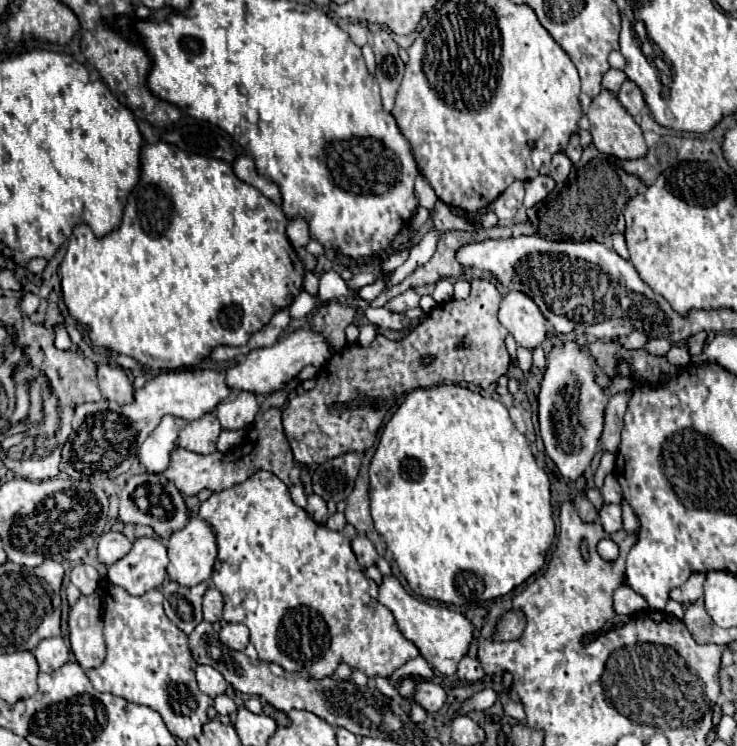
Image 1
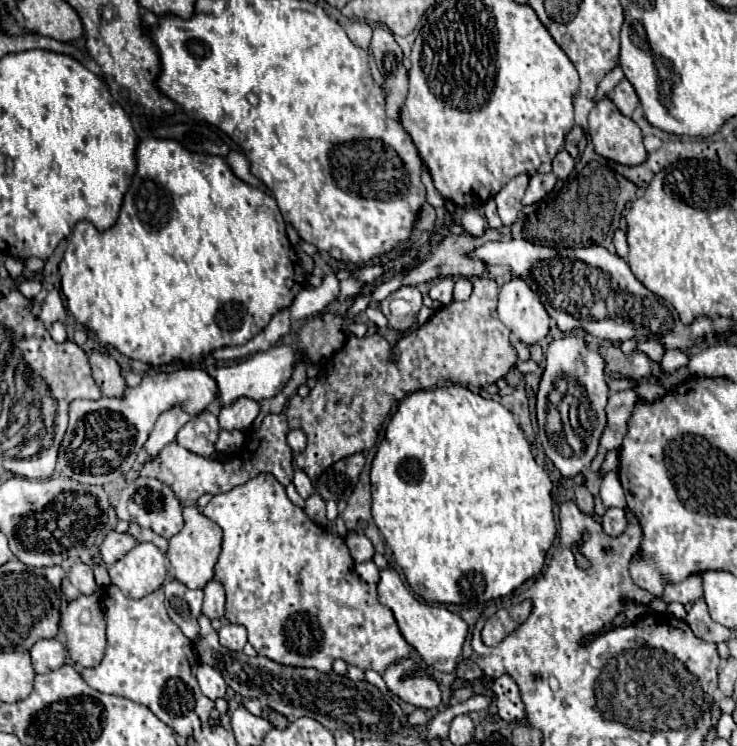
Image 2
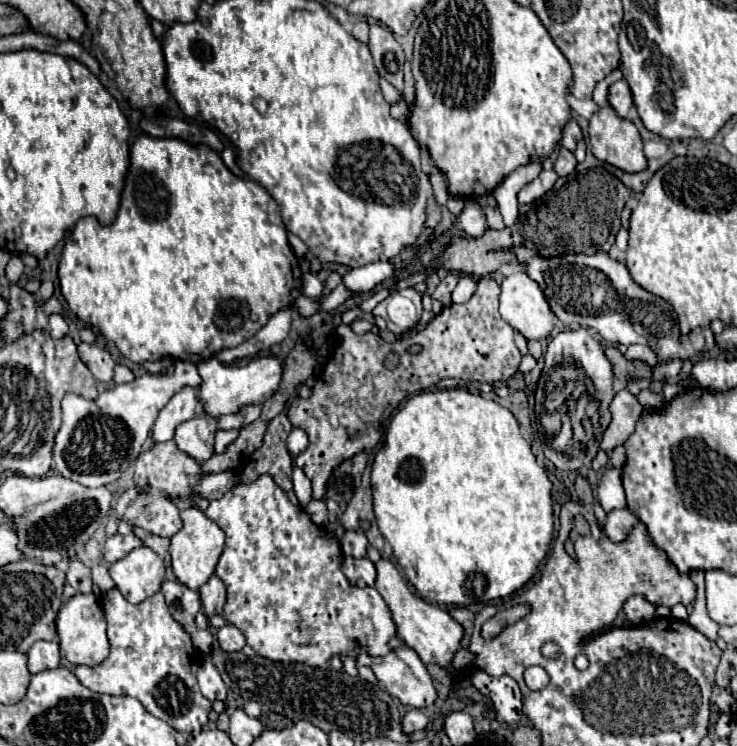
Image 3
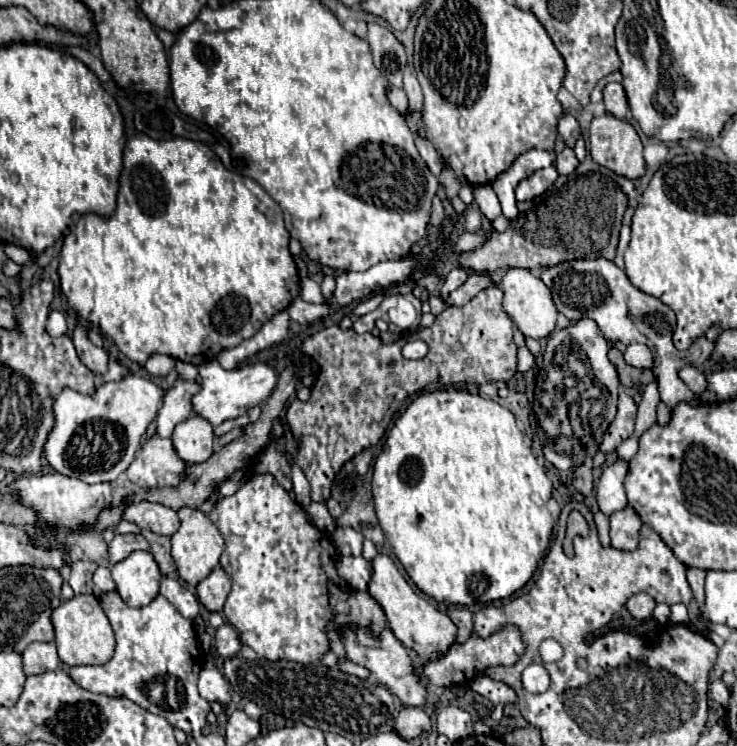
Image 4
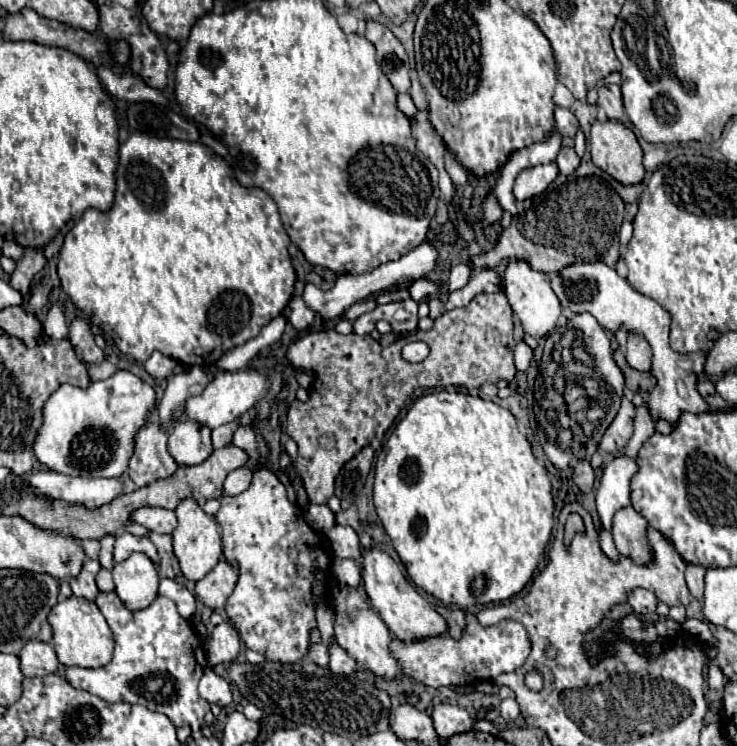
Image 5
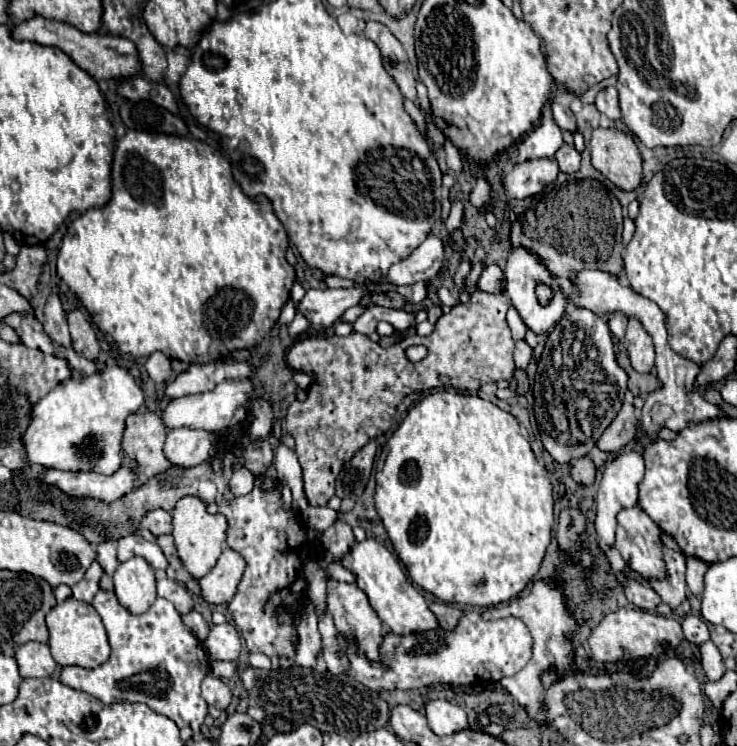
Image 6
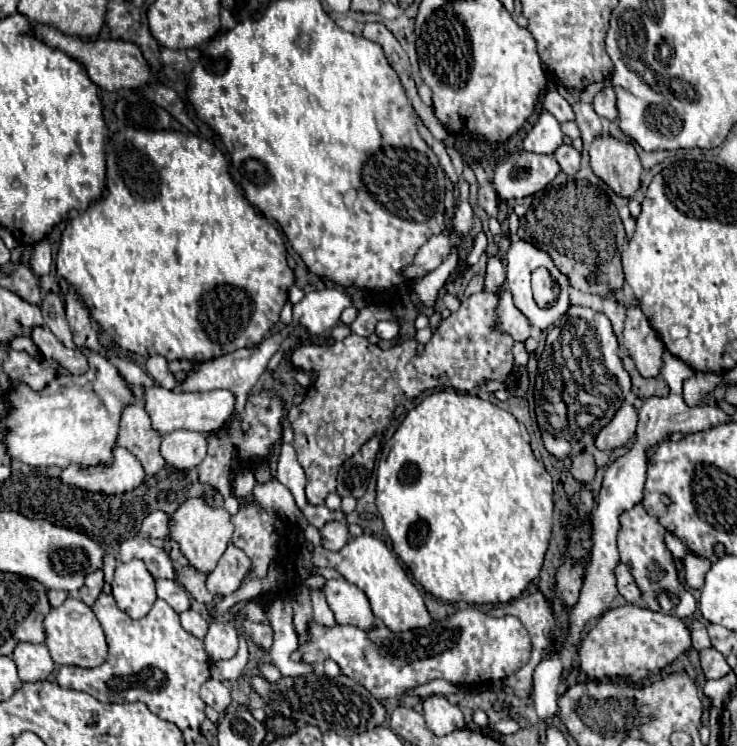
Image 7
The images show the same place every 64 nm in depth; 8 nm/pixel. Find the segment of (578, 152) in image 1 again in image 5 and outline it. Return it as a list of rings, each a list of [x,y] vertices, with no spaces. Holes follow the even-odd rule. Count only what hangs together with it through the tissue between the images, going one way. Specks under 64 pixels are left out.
[[[556,106],[556,110],[554,110],[554,122],[556,122],[556,130],[562,136],[572,136],[574,138],[576,130],[578,130],[578,120],[576,120],[576,116],[568,108]]]

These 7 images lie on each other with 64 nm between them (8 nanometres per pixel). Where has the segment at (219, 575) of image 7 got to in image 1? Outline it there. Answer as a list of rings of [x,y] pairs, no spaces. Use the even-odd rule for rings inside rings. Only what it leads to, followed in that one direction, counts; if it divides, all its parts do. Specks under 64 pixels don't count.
[[[208,586],[206,594],[204,594],[204,620],[208,622],[220,622],[222,620],[222,608],[224,608],[224,598],[220,594],[220,590],[216,590],[214,586]]]

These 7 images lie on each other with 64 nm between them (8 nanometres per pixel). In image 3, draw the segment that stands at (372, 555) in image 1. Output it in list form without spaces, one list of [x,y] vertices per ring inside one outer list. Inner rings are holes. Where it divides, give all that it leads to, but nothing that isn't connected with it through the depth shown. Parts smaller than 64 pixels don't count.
[[[346,530],[340,538],[338,538],[344,556],[352,556],[352,558],[364,558],[366,556],[366,546],[368,540],[362,532],[356,530]]]

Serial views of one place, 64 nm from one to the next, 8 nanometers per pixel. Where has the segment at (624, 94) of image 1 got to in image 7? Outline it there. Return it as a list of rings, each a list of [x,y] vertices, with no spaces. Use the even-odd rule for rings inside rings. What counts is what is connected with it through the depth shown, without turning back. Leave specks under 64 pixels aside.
[[[608,86],[604,90],[600,90],[596,96],[594,96],[594,112],[602,118],[608,118],[608,120],[614,120],[618,116],[618,110],[616,110],[616,94],[614,90]]]

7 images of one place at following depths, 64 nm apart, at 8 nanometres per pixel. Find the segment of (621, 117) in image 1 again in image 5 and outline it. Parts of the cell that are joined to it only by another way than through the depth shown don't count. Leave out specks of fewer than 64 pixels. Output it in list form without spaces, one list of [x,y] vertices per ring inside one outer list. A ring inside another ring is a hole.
[[[596,122],[590,134],[592,162],[624,186],[644,178],[642,148],[632,130],[620,122]]]

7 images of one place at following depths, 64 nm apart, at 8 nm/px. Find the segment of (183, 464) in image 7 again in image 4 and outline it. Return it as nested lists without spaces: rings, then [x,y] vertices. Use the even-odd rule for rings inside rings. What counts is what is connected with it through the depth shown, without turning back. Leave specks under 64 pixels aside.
[[[190,416],[174,428],[172,444],[176,454],[186,464],[198,464],[208,460],[214,452],[214,434],[210,422],[200,416]]]

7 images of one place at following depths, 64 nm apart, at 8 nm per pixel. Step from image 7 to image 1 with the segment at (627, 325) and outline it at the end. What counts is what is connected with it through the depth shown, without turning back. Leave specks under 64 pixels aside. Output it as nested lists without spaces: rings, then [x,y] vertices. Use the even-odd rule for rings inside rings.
[[[648,340],[648,344],[644,346],[644,350],[646,352],[650,352],[650,354],[654,354],[654,356],[666,356],[666,352],[670,350],[670,342],[666,342],[666,340]]]

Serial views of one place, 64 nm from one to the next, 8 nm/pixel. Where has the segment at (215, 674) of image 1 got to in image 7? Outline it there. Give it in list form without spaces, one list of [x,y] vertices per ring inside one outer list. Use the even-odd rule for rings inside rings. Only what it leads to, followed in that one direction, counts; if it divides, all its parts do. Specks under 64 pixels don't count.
[[[210,678],[208,682],[202,684],[200,698],[204,700],[206,706],[214,708],[216,712],[224,712],[228,708],[228,704],[230,704],[230,690],[222,682]]]

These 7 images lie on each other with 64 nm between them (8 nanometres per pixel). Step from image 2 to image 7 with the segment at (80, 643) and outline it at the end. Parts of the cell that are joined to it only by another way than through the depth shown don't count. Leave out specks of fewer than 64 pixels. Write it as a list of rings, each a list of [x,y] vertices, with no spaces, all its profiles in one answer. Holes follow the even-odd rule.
[[[68,598],[62,606],[52,608],[44,618],[46,646],[56,666],[72,664],[80,668],[96,668],[106,660],[106,638],[104,630],[88,604],[78,598]]]

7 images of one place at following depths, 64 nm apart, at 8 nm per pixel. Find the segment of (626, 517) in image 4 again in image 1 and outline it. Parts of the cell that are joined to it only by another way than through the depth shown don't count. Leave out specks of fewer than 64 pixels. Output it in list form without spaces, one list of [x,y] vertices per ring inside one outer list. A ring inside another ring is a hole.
[[[604,504],[600,510],[600,522],[602,528],[608,534],[614,534],[618,530],[622,530],[622,510],[618,504]]]

